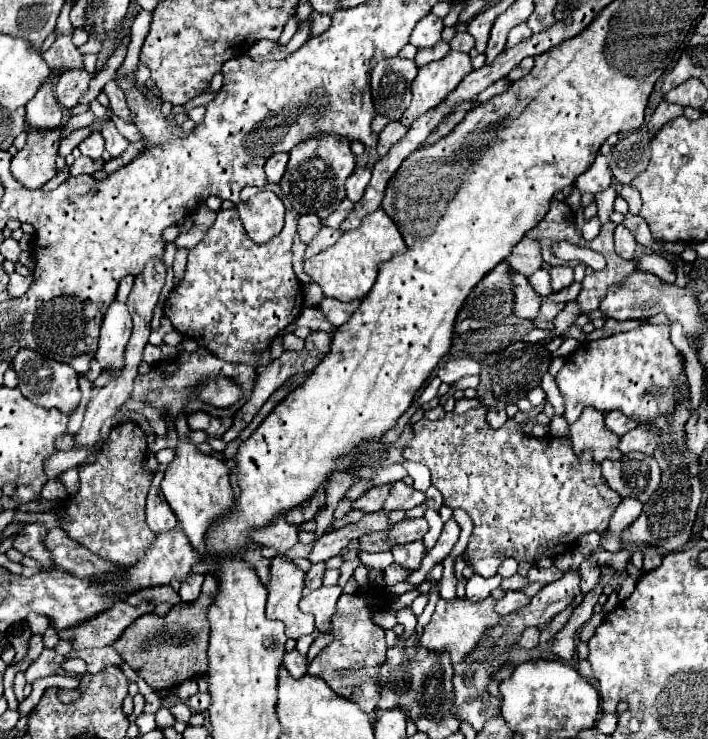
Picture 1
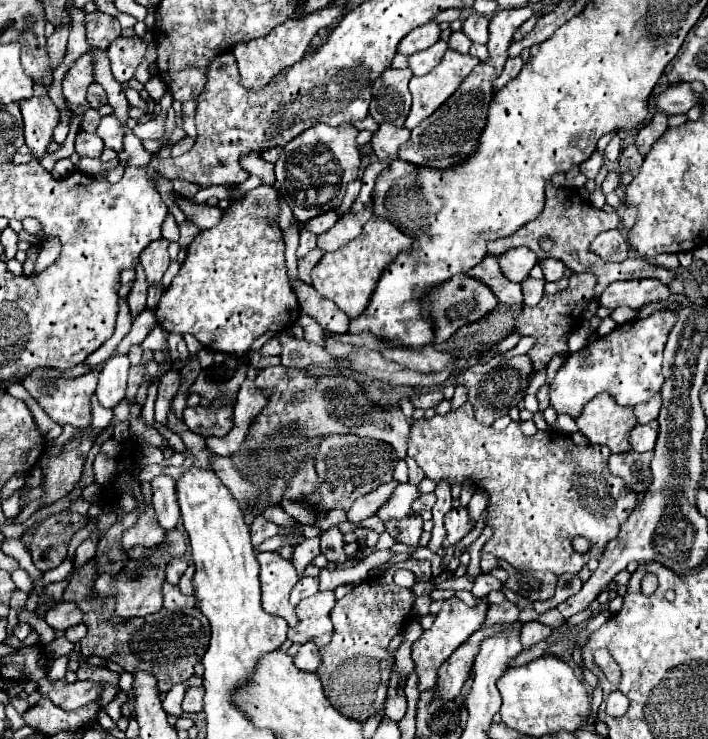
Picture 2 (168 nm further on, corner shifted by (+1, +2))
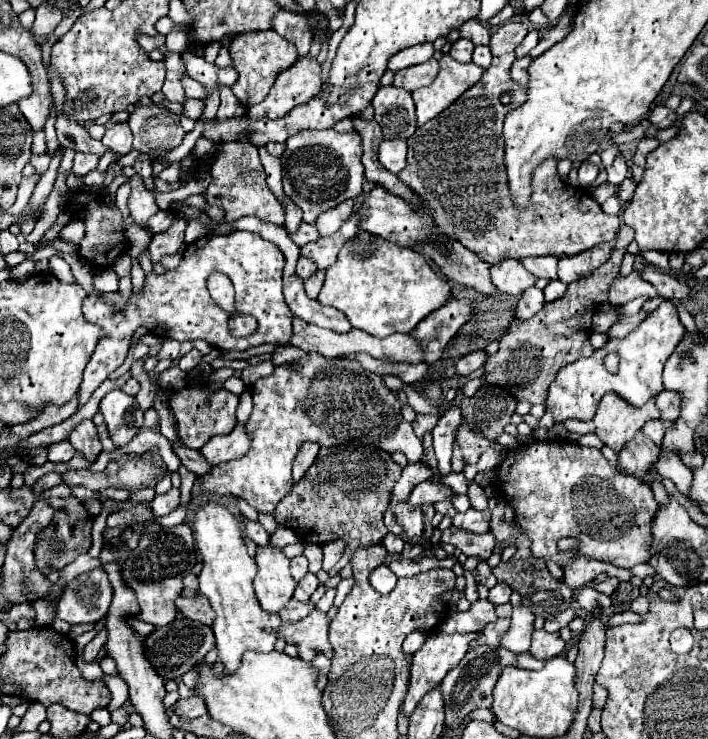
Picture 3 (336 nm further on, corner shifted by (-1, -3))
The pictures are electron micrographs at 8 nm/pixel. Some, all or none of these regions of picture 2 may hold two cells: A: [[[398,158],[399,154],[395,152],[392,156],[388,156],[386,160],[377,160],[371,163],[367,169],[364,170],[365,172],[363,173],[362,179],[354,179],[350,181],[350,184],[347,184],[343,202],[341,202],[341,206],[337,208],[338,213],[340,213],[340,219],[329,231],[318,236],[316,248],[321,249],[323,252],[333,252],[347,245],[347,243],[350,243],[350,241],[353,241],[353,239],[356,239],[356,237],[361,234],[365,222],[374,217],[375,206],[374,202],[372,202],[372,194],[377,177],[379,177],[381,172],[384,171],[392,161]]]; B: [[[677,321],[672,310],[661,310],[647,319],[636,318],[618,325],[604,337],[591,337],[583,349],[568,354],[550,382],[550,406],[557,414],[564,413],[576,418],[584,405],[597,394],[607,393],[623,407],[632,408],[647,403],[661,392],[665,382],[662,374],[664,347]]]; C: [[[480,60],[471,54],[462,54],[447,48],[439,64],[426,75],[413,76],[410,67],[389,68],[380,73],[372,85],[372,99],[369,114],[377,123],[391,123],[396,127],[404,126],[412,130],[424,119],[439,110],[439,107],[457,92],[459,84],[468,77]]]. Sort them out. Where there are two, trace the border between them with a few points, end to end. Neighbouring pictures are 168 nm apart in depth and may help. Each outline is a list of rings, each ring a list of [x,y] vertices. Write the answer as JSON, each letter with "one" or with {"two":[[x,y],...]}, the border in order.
{"A":{"two":[[361,179],[358,195],[348,209],[340,216]]},"B":"one","C":{"two":[[412,75],[407,83],[408,91],[411,95],[411,104],[406,114],[404,125]]}}

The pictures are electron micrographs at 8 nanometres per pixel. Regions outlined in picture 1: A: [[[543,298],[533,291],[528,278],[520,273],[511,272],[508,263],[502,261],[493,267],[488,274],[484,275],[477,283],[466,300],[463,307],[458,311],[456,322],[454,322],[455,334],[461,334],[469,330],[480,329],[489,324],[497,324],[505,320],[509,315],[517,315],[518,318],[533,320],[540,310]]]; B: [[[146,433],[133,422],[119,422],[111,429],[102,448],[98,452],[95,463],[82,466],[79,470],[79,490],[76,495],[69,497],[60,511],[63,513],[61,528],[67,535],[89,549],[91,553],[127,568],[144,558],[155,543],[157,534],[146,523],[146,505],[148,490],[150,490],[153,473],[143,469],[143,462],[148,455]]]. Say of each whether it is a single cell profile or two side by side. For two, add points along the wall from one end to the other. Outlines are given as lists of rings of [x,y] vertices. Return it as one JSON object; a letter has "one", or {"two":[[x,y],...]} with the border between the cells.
{"A":{"two":[[511,272],[509,276],[512,283],[513,313]]},"B":"one"}

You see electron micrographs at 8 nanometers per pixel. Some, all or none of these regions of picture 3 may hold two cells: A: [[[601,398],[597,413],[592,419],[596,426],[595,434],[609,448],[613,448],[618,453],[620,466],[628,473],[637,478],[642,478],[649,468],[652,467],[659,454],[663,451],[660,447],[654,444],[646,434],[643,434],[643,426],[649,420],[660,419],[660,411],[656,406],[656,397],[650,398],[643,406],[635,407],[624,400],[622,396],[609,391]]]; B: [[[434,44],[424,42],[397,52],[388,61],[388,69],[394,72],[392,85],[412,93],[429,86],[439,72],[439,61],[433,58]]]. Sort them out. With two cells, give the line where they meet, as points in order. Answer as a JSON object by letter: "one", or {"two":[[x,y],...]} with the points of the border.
{"A":{"two":[[641,431],[638,431],[619,452]]},"B":{"two":[[432,58],[415,65],[403,67],[394,73]]}}

